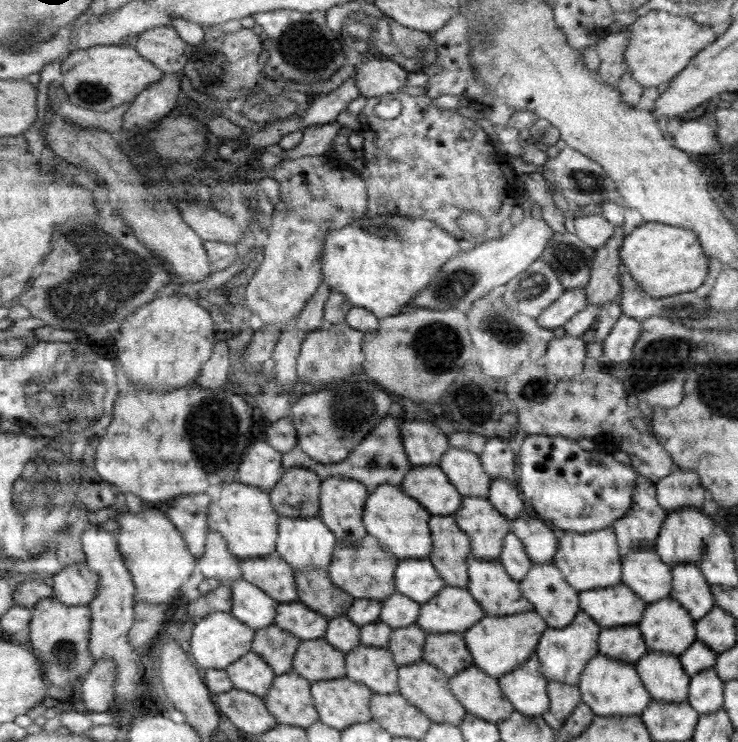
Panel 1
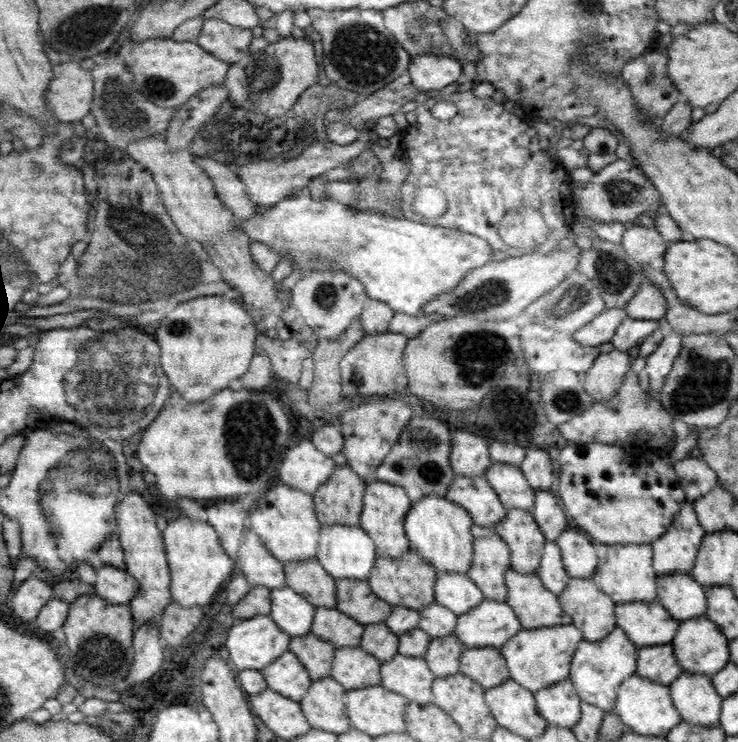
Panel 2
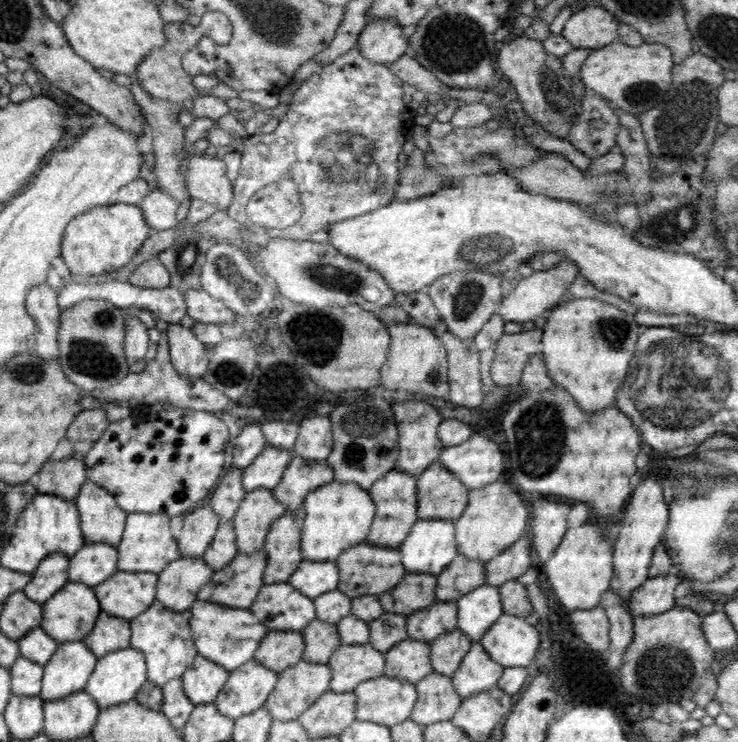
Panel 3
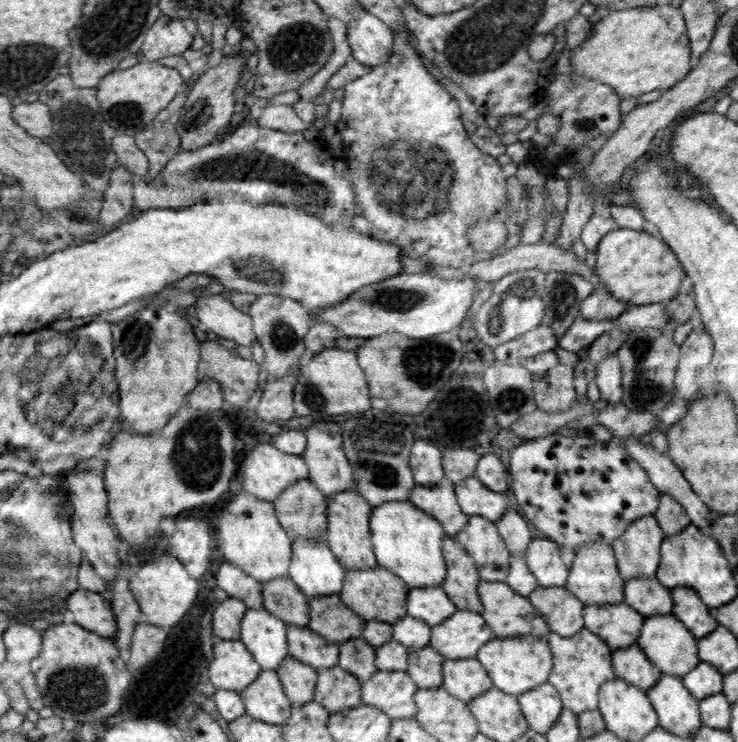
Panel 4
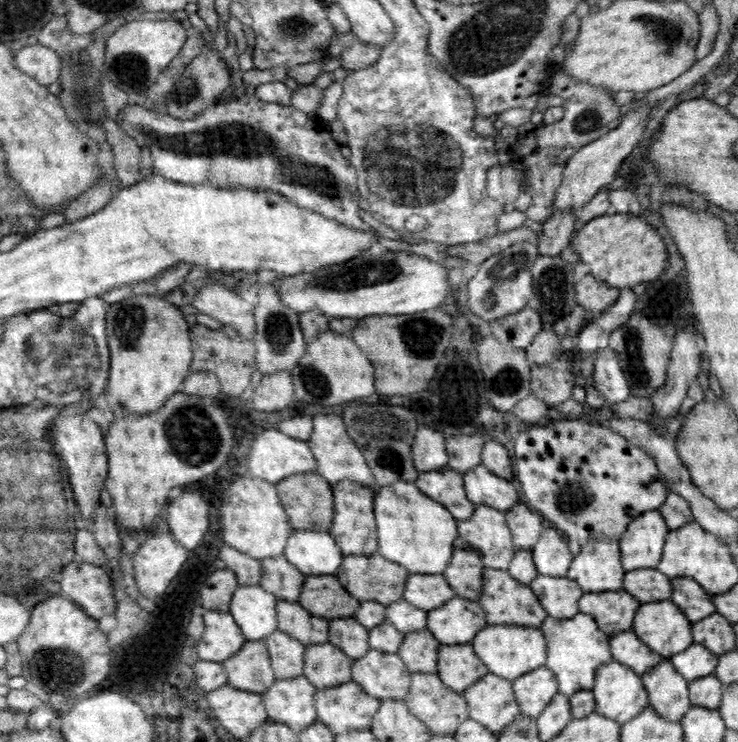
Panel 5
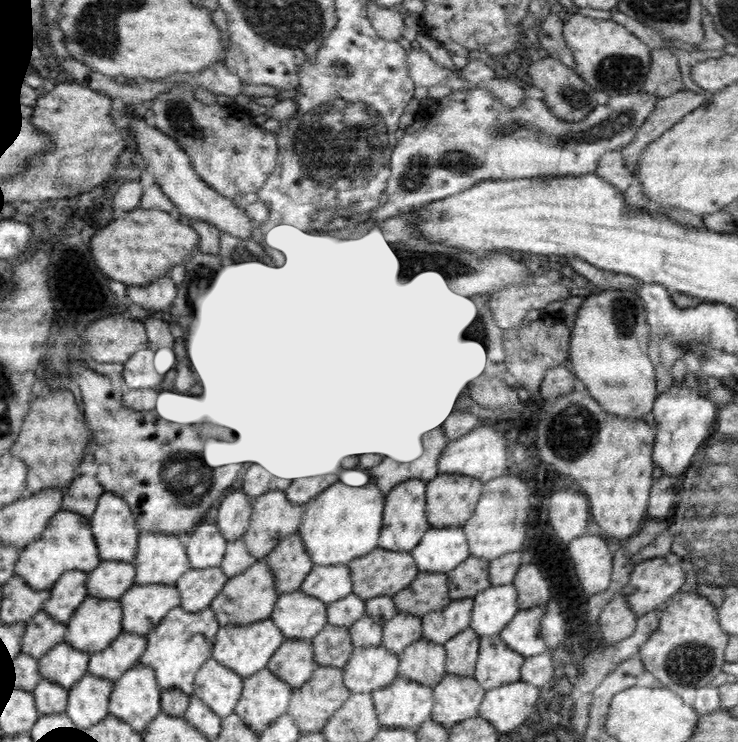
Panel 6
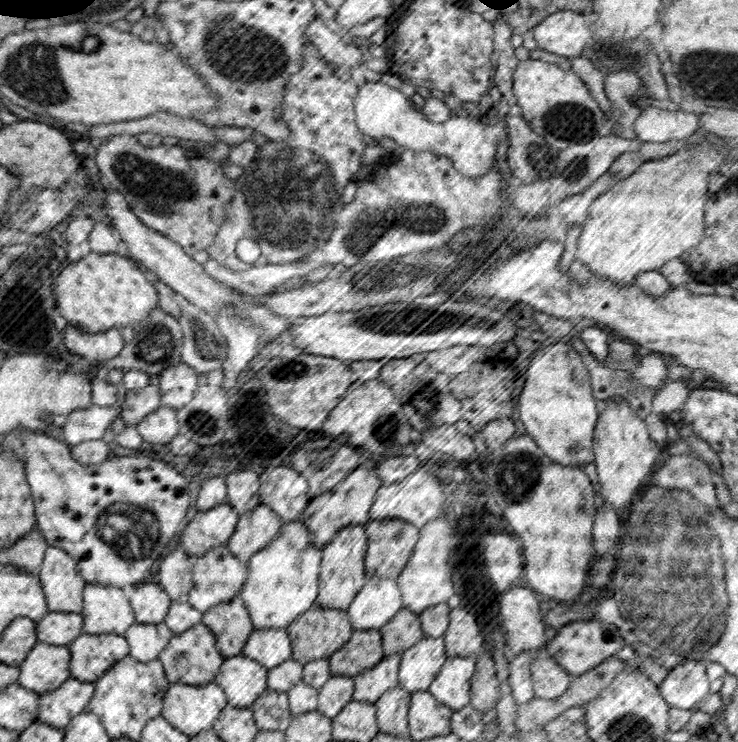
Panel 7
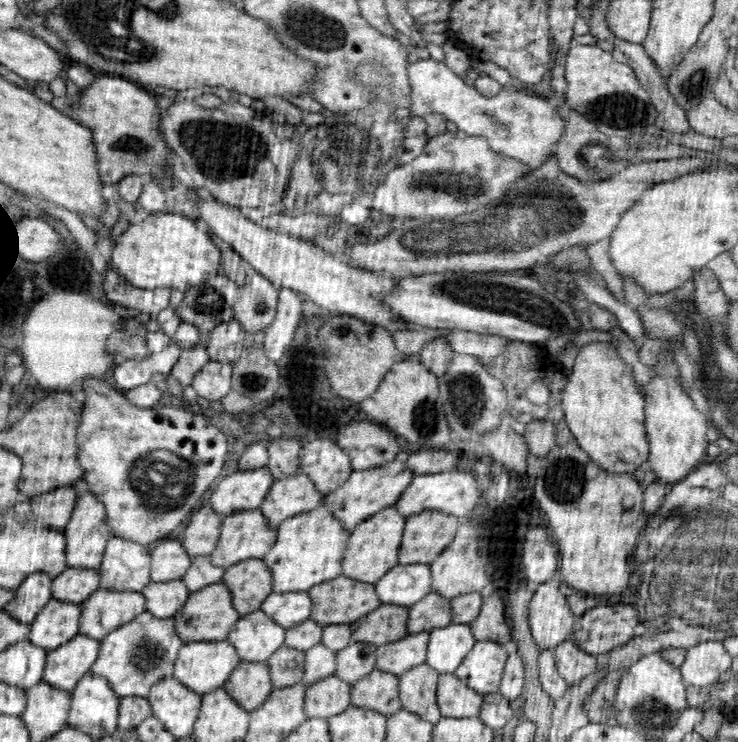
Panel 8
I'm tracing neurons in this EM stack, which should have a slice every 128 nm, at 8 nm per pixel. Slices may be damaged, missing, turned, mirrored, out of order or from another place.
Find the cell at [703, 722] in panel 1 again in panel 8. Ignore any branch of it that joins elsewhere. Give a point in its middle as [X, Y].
[8, 738]

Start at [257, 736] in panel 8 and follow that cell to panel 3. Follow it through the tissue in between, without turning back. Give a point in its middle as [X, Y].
[295, 689]

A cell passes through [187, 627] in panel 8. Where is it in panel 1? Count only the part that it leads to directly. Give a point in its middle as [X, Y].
[499, 593]

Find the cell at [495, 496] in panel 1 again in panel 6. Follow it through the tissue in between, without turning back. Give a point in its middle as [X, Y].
[233, 514]

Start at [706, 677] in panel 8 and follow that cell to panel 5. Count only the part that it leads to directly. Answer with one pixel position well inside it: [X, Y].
[10, 620]

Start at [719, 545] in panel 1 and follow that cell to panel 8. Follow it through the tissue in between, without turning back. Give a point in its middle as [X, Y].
[24, 548]

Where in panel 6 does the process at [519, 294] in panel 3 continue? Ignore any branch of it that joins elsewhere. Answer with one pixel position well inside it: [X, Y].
[507, 308]

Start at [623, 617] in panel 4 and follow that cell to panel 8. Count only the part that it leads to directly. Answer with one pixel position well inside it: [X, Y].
[104, 610]

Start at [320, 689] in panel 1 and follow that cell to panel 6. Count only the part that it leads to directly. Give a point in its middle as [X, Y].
[403, 705]

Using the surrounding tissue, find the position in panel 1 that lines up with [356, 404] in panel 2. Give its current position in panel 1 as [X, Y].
[313, 404]

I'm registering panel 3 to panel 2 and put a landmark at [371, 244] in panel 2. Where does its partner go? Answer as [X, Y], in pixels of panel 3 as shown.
[429, 229]

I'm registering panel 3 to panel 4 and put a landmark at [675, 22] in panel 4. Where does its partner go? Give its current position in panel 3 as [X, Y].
[87, 1]

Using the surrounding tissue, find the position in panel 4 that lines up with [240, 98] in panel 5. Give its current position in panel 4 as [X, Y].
[243, 123]

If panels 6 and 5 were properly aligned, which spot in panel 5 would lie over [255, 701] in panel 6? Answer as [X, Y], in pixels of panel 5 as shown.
[502, 711]

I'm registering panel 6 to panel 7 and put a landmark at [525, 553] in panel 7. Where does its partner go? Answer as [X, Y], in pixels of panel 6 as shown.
[589, 512]

